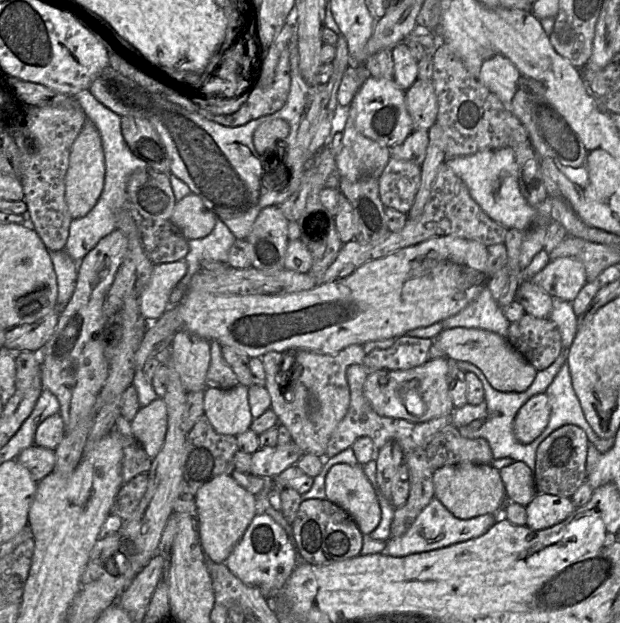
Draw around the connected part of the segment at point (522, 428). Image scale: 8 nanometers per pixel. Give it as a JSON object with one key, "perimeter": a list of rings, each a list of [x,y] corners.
{"perimeter":[[[546,393],[528,399],[518,410],[514,419],[514,435],[523,444],[533,442],[549,423],[550,403]]]}

